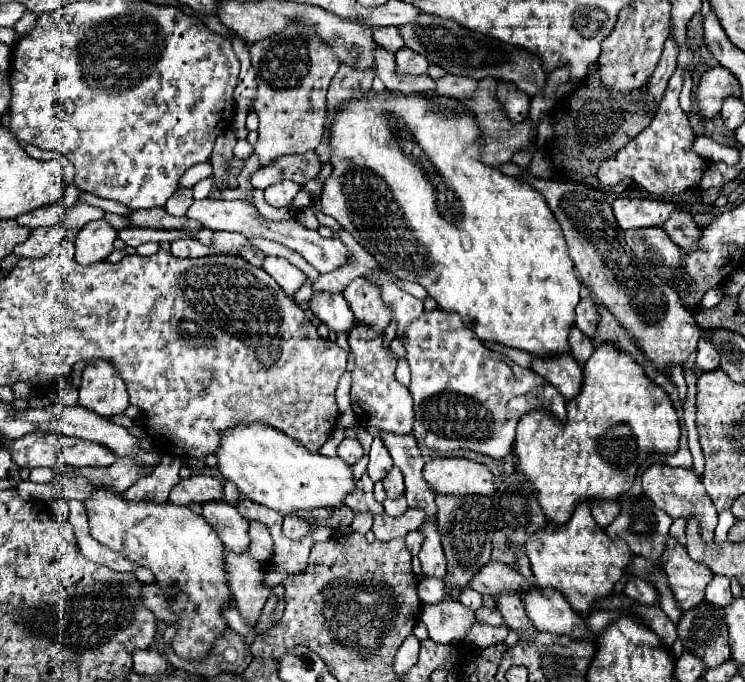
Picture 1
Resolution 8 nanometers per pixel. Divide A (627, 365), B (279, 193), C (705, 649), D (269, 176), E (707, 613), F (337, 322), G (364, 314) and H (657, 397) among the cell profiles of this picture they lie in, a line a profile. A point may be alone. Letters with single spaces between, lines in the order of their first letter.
A H
B
C E
D
F
G

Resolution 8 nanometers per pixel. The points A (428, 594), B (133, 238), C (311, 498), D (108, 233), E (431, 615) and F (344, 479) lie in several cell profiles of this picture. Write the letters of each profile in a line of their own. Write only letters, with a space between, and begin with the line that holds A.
A
B
C F
D
E

